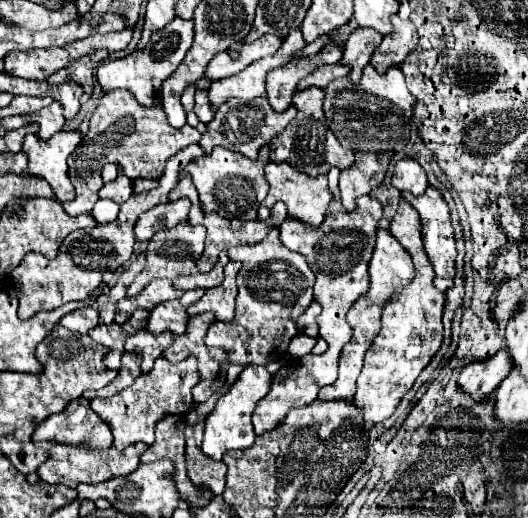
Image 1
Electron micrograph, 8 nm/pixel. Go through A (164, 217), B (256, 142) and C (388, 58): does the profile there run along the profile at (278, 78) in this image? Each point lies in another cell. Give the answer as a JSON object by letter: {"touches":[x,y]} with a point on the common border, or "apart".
{"A":"apart","B":{"touches":[273,108]},"C":"apart"}

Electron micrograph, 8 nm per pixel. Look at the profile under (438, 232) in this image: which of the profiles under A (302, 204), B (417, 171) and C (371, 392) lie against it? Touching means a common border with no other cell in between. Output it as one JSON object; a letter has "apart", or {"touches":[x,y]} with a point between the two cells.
{"A":"apart","B":{"touches":[415,194]},"C":{"touches":[423,244]}}

